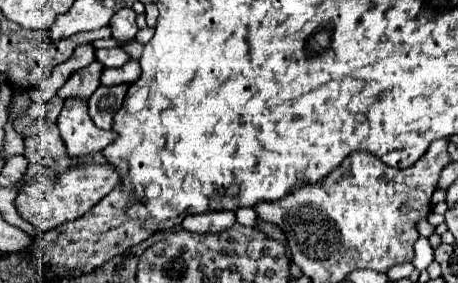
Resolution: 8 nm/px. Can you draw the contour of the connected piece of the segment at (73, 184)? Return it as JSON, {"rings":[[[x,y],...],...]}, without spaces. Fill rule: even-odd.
{"rings":[[[102,163],[102,165],[80,165],[80,167],[70,167],[64,175],[56,177],[50,181],[48,177],[34,177],[26,187],[16,197],[16,209],[26,219],[32,223],[38,231],[50,231],[62,223],[80,219],[86,211],[90,211],[102,197],[106,197],[114,187],[118,187],[120,177],[114,171],[112,165]]]}

